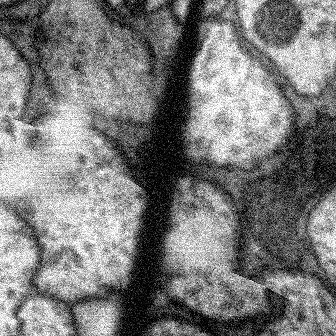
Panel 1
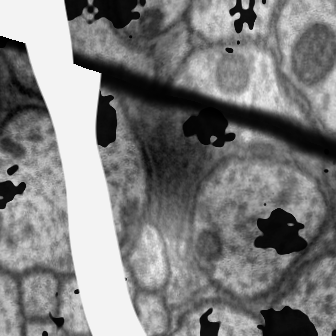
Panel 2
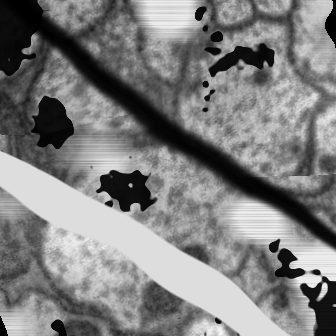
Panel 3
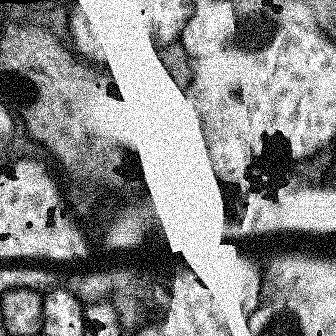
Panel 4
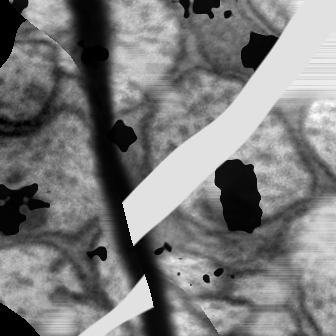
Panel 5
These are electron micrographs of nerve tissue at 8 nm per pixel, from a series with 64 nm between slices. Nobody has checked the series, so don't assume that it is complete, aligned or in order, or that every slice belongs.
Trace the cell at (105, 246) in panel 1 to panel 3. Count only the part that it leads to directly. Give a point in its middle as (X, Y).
(239, 103)

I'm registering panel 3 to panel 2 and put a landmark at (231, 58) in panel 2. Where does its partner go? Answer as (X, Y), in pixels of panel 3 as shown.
(169, 306)

